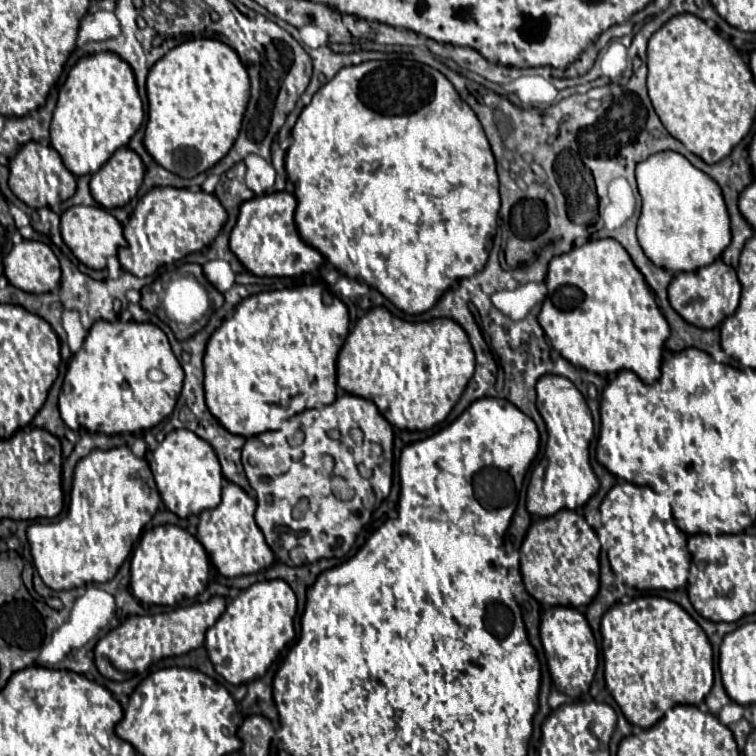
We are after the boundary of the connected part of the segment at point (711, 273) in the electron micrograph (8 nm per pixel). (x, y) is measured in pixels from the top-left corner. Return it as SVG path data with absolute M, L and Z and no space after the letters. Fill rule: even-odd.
M716 259L712 265L674 275L674 279L668 287L668 299L670 299L670 305L674 307L674 311L686 323L696 325L700 329L714 329L726 317L734 315L734 311L738 309L740 289L742 287L736 277L736 271L732 267L726 267L726 263L722 263L722 259Z

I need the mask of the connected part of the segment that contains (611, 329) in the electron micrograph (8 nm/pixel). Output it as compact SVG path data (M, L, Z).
M588 241L570 253L554 257L546 275L546 287L548 297L538 323L566 361L598 375L628 369L644 383L660 379L662 349L670 329L642 273L618 241Z

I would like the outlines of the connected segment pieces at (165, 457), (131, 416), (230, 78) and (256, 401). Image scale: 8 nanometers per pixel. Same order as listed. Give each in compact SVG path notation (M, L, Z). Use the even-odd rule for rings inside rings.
M172 431L152 453L154 463L150 463L156 489L164 501L164 505L178 517L200 515L206 509L214 509L220 503L222 489L222 471L214 449L198 439L192 431Z
M98 321L68 365L58 399L60 415L72 431L78 429L78 425L90 433L104 435L152 429L172 413L182 391L182 381L184 371L162 329L152 323ZM152 369L160 369L164 379L152 381Z
M192 39L174 47L150 69L146 89L148 123L144 133L144 147L158 165L186 179L208 171L230 151L240 133L242 117L250 99L250 79L242 61L238 59L236 51L226 47L226 43L218 43L216 39Z
M320 283L300 284L282 290L261 292L244 299L236 307L234 315L230 319L226 319L212 333L212 337L208 339L208 345L206 345L206 355L204 355L204 395L210 413L216 417L216 421L226 431L230 431L234 435L242 435L242 437L254 437L254 435L260 435L264 431L280 429L282 421L286 421L286 419L290 419L290 417L294 417L294 415L298 415L298 413L302 413L306 409L330 405L336 399L336 393L338 393L338 387L336 387L336 357L338 357L338 351L340 351L340 347L342 347L342 343L344 343L344 339L348 335L348 325L350 325L350 319L348 319L346 305L340 299L334 299L334 295L330 295L328 289L324 285L320 285Z

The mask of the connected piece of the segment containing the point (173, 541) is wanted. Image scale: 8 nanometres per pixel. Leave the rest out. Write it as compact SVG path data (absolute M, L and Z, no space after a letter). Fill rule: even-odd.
M160 525L148 529L132 555L130 591L148 605L178 605L184 599L194 599L209 582L210 560L204 547L188 531L176 525Z

